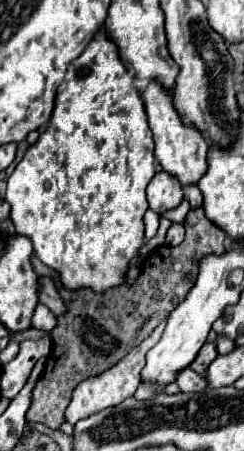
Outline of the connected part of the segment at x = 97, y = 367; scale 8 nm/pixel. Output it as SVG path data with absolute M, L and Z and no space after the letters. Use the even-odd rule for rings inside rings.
M202 207L188 213L184 227L186 239L180 247L160 247L152 257L146 259L144 269L132 287L124 283L112 291L106 291L104 295L94 295L94 291L88 289L68 291L60 287L56 275L36 257L32 257L38 275L48 275L54 279L68 307L68 313L58 317L58 325L52 331L54 347L46 361L46 369L34 389L34 401L26 413L28 421L42 423L50 429L60 429L60 425L64 423L64 411L72 399L72 391L76 389L76 385L80 385L88 377L104 373L108 367L114 367L124 355L128 355L130 349L138 343L140 329L146 327L150 319L166 319L176 303L184 301L196 281L200 259L206 255L222 255L226 251L226 233L204 215Z

